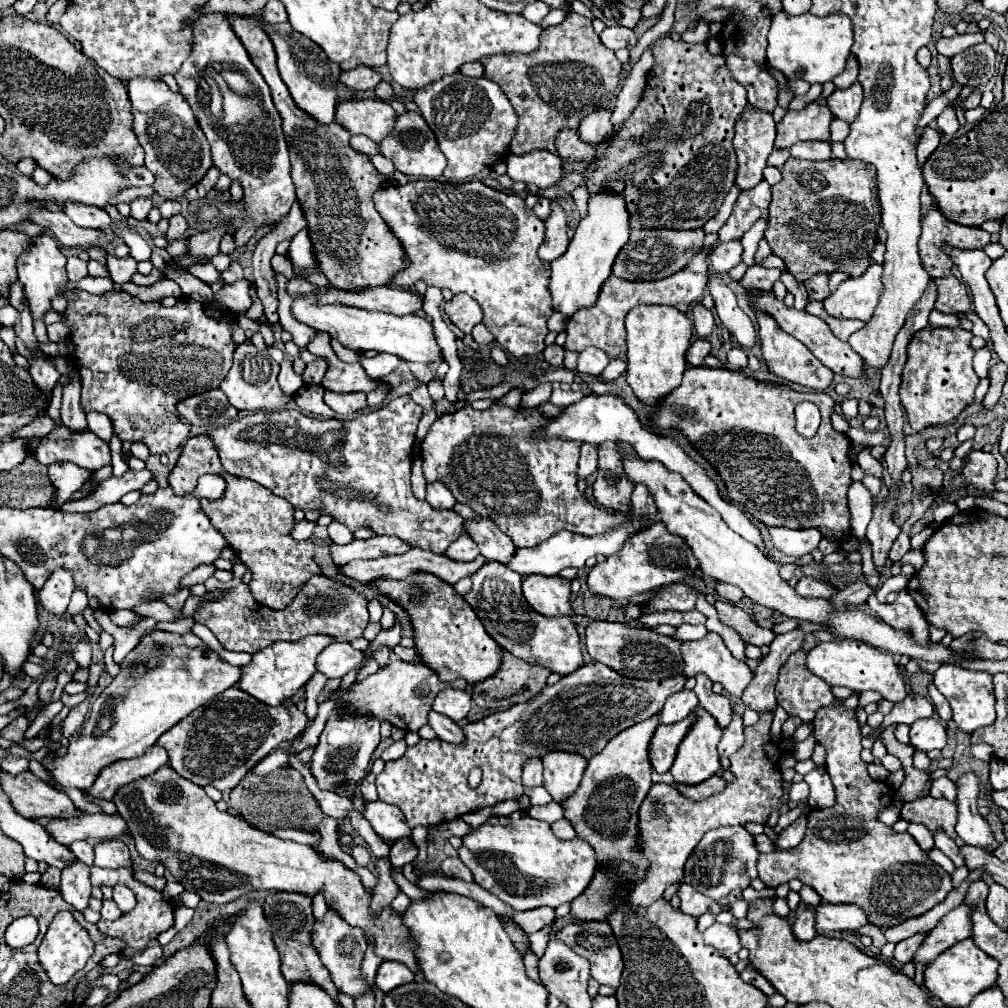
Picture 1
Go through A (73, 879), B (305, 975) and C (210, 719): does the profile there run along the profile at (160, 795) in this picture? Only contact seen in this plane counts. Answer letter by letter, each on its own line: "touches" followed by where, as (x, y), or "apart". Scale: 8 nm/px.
A: apart
B: touches (292, 892)
C: touches (184, 778)

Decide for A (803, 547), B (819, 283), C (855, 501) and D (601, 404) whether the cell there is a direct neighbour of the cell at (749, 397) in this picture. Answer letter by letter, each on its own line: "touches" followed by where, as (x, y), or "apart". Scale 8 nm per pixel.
A: touches (798, 528)
B: apart
C: touches (849, 509)
D: touches (742, 509)

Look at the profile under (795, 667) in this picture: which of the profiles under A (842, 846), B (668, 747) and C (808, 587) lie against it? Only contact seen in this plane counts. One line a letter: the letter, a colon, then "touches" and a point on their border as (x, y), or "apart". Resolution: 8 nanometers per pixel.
A: touches (822, 708)
B: apart
C: apart

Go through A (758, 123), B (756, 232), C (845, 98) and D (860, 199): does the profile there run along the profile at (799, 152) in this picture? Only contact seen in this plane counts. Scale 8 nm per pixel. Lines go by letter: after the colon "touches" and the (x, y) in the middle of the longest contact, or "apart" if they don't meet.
A: apart
B: apart
C: apart
D: touches (809, 160)

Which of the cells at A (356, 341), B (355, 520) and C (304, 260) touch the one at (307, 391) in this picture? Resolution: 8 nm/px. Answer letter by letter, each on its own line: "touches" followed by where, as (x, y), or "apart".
A: apart
B: touches (319, 416)
C: apart

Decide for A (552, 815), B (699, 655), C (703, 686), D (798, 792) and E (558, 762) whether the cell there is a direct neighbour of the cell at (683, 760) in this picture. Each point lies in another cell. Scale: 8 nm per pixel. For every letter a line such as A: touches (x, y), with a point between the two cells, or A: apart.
A: apart
B: apart
C: touches (711, 716)
D: apart
E: apart

